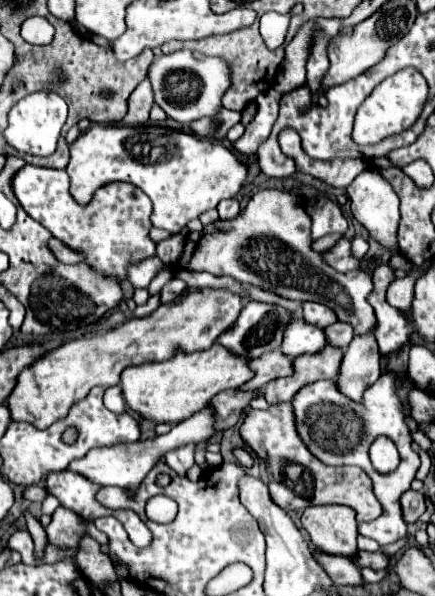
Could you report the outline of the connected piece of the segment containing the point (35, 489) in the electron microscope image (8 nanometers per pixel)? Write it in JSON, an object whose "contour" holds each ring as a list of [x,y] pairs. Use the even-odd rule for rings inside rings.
{"contour":[[[28,485],[28,487],[24,487],[24,491],[22,491],[22,497],[28,499],[28,501],[42,501],[44,495],[46,495],[46,491],[44,491],[40,485]]]}

